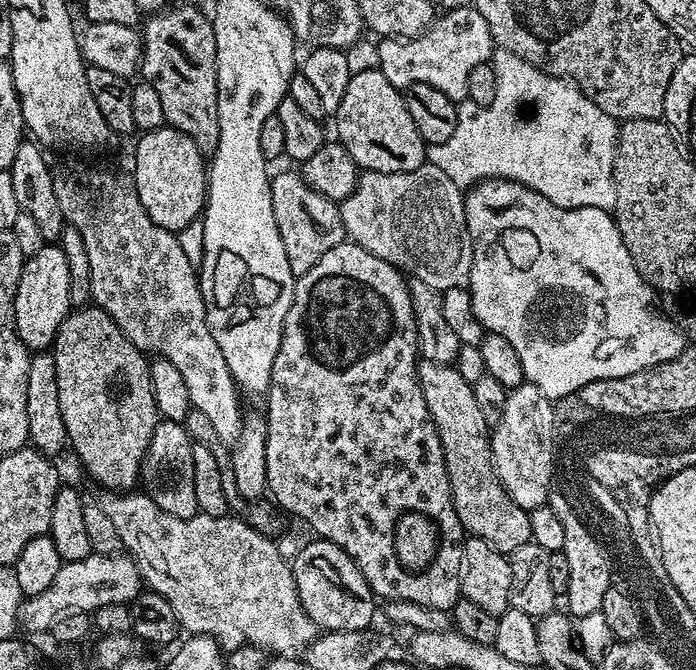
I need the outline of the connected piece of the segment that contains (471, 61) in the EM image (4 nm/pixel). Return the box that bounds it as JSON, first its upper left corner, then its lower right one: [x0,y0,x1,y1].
[376,6,494,102]

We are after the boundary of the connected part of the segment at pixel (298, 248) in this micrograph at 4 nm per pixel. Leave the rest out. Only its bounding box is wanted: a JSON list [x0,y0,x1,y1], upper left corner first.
[268,172,346,278]

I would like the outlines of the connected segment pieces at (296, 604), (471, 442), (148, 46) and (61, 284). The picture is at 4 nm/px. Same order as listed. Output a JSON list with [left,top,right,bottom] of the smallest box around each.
[[98,490,318,654],[416,359,532,554],[138,4,220,153],[14,243,71,350]]

